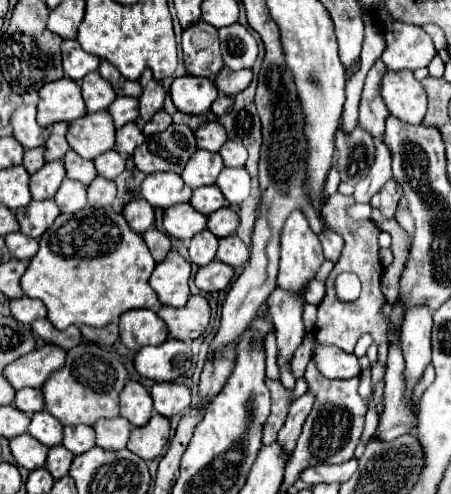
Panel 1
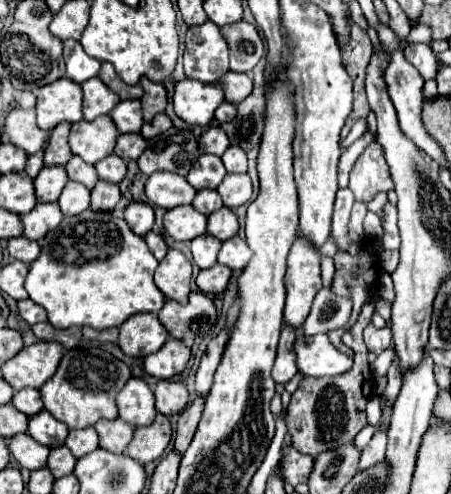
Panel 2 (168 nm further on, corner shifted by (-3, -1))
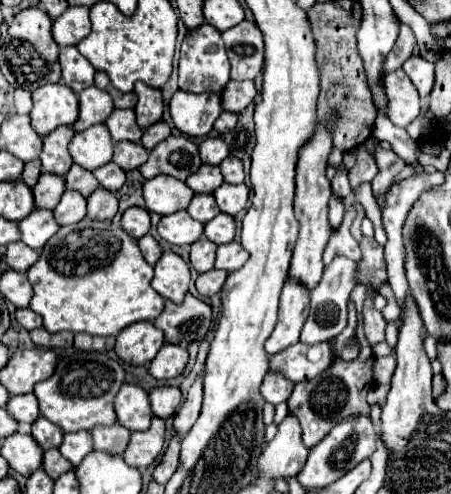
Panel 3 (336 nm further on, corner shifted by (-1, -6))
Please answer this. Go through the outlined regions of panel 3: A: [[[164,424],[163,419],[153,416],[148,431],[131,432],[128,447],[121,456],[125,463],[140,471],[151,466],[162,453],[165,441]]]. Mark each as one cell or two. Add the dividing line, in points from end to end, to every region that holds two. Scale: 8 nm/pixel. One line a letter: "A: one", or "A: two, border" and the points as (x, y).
A: one

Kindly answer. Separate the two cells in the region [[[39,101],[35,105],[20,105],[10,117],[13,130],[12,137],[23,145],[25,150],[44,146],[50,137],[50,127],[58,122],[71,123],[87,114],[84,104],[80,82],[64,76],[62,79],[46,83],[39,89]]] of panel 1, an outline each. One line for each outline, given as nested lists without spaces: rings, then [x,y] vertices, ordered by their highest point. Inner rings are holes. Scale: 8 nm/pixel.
[[[64,76],[39,89],[36,120],[50,128],[58,122],[71,123],[87,114],[80,82]]]
[[[20,105],[10,117],[12,137],[23,145],[25,150],[44,146],[50,137],[50,128],[41,127],[36,120],[37,106]]]

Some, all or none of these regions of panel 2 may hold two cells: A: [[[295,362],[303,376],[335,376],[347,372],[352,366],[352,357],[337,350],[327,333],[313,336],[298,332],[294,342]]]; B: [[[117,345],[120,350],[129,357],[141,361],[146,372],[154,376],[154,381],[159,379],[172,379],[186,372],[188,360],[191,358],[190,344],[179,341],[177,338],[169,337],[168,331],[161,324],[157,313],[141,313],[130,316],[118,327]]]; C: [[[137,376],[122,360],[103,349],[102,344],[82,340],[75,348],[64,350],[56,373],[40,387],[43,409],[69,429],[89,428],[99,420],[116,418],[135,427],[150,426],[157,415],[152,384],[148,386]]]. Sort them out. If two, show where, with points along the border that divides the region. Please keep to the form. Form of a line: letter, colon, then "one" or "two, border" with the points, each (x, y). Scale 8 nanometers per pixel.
A: one
B: two, border (169, 337), (156, 351), (146, 355), (141, 361)
C: two, border (134, 375), (115, 395), (119, 417)

